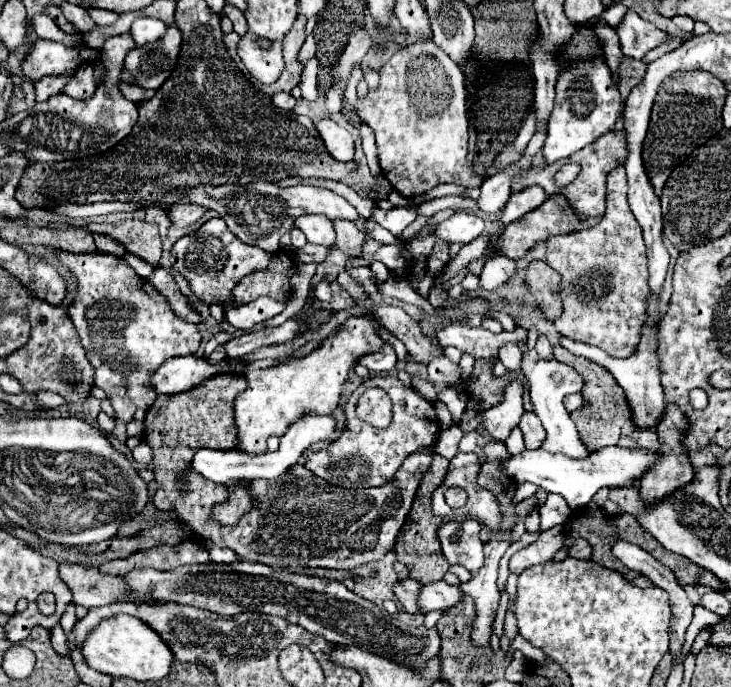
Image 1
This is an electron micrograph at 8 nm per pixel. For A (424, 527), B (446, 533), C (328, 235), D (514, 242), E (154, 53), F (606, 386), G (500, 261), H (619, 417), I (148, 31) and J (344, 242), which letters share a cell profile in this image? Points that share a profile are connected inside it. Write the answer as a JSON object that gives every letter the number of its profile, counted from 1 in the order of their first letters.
{"A":1,"B":2,"C":3,"D":4,"E":5,"F":6,"G":7,"H":6,"I":8,"J":9}

